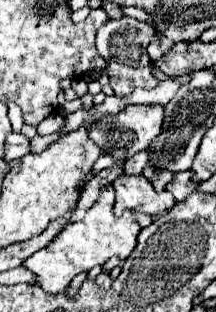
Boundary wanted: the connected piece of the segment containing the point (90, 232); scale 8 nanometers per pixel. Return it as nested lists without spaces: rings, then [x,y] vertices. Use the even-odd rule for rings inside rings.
[[[109,184],[107,188],[101,190],[97,202],[87,210],[81,222],[69,224],[47,248],[35,252],[31,258],[23,262],[23,266],[35,274],[35,282],[39,288],[43,288],[49,294],[59,294],[69,286],[69,282],[79,272],[91,270],[93,266],[103,266],[113,256],[125,260],[133,252],[139,234],[139,224],[135,222],[133,212],[125,212],[121,218],[115,218],[113,204],[115,204],[115,190]]]

